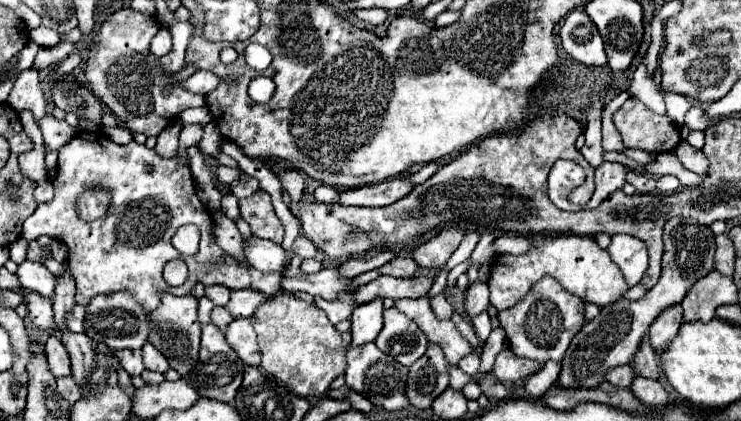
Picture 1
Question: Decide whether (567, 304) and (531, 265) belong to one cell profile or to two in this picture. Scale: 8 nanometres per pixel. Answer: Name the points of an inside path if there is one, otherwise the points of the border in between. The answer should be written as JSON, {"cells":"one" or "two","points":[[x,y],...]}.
{"cells":"two","points":[[523,297],[530,292],[530,289],[539,280],[542,280],[542,277],[552,276],[563,285],[564,289],[567,289],[585,302]]}

